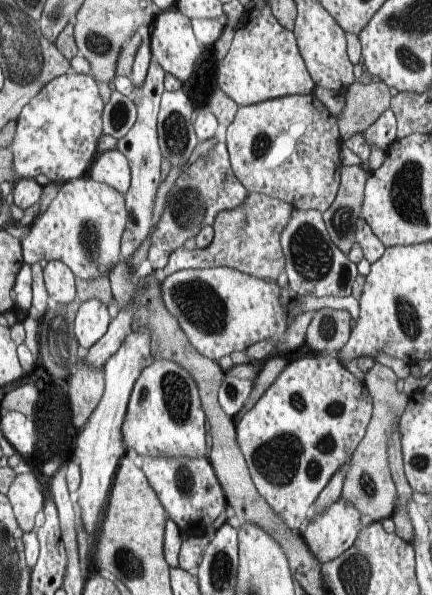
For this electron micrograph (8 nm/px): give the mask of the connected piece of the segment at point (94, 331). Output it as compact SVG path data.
M93 297L80 304L73 329L79 348L87 351L96 341L99 341L108 330L110 321L107 305L101 303L99 299Z

